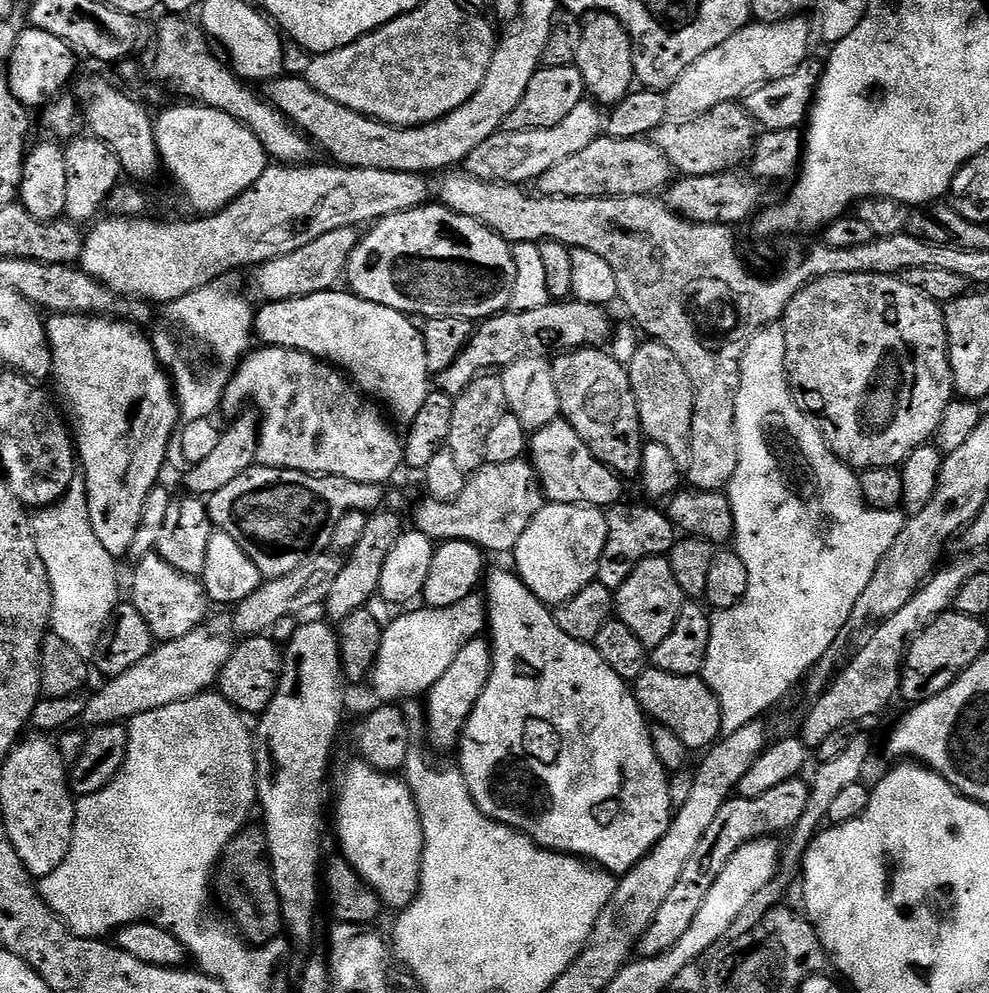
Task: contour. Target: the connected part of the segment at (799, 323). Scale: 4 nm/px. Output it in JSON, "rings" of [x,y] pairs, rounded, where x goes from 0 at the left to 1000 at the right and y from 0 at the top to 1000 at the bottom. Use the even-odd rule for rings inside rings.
{"rings":[[[847,276],[831,278],[811,291],[795,308],[791,319],[791,329],[795,340],[795,365],[793,373],[797,377],[797,389],[801,392],[805,406],[827,424],[829,434],[837,442],[837,448],[848,463],[866,473],[876,471],[904,471],[914,466],[914,462],[926,451],[939,446],[948,433],[948,425],[952,425],[952,417],[957,417],[957,409],[965,402],[963,370],[959,360],[959,333],[954,323],[954,312],[944,305],[936,296],[924,292],[924,288],[916,288],[909,277],[889,278],[880,276]]]}

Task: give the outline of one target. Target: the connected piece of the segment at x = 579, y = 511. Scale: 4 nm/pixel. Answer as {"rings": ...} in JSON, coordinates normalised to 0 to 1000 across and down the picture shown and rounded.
{"rings":[[[551,507],[548,514],[544,514],[544,518],[540,518],[540,522],[536,526],[536,530],[532,530],[532,538],[528,538],[528,542],[524,542],[520,553],[520,561],[522,560],[522,569],[520,575],[530,589],[550,608],[561,610],[572,606],[576,602],[580,602],[580,598],[584,598],[584,594],[593,594],[593,590],[597,590],[603,584],[605,578],[605,566],[609,560],[609,550],[613,548],[613,519],[606,512],[598,512],[595,508],[559,508]]]}

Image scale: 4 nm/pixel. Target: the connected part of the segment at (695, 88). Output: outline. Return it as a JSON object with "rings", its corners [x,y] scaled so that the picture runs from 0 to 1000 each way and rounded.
{"rings":[[[813,16],[792,20],[786,24],[758,22],[746,34],[734,39],[717,53],[710,54],[689,75],[673,94],[676,106],[689,118],[709,117],[727,105],[751,102],[752,98],[766,91],[775,83],[795,79],[803,69],[818,59],[817,47],[821,44],[821,28]]]}

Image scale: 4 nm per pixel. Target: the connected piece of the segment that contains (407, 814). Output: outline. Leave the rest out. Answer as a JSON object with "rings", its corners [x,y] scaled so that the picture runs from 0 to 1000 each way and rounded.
{"rings":[[[367,767],[359,768],[348,777],[348,791],[340,810],[343,857],[376,893],[389,915],[407,916],[425,897],[425,861],[429,855],[425,821],[413,791],[403,780],[383,777]]]}

